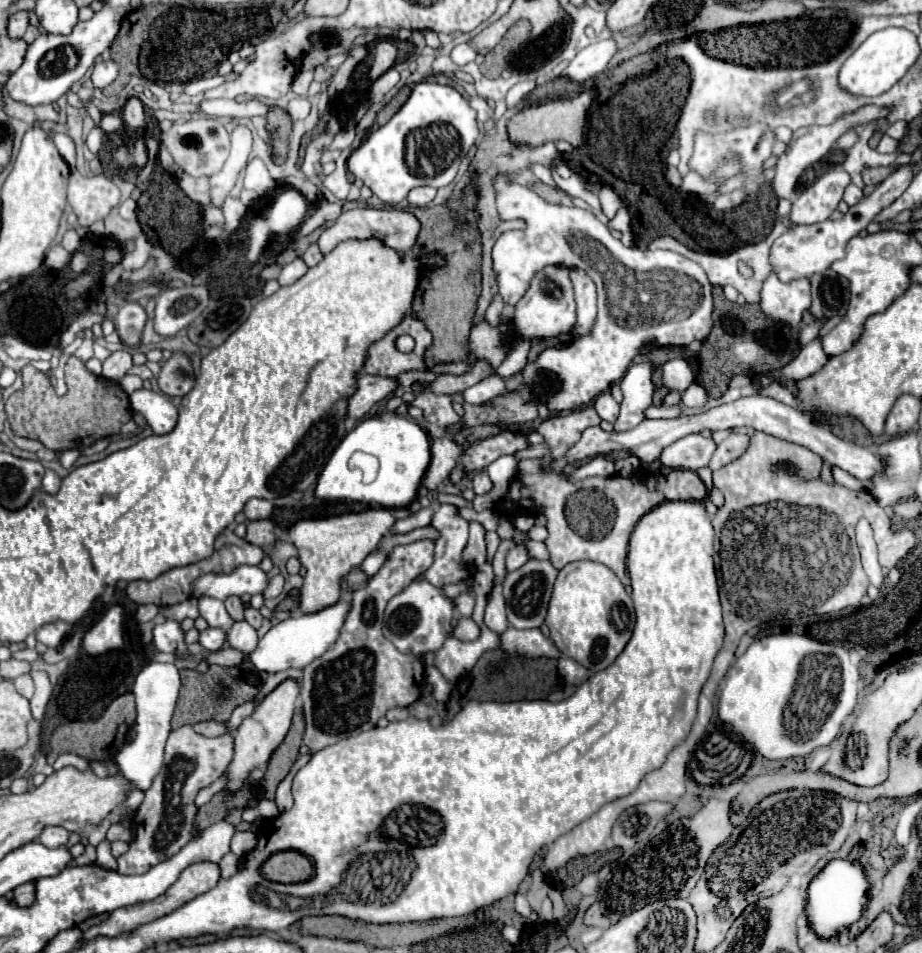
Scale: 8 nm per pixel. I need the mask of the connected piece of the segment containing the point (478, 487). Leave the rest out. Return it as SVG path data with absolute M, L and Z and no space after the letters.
M482 470L482 472L476 472L476 474L472 476L472 486L474 486L474 492L476 492L476 494L486 494L486 492L490 492L492 482L490 482L488 474Z

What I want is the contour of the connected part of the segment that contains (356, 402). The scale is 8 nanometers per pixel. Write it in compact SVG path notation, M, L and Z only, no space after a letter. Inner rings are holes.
M358 374L356 376L356 392L348 398L346 418L354 420L354 422L362 420L376 402L392 396L394 388L396 388L394 378L378 378L378 376L370 376L370 374Z

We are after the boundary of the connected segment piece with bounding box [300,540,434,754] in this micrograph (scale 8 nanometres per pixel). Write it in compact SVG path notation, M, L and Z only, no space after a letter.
M418 540L406 546L396 546L382 568L372 576L366 588L356 590L352 594L352 610L346 616L342 634L338 642L326 650L326 654L318 660L314 660L310 666L304 670L302 678L302 688L300 688L300 698L304 706L304 716L306 716L306 732L304 732L304 744L310 748L310 754L316 754L318 750L340 742L342 738L356 736L360 732L372 730L376 722L390 710L390 708L406 708L412 702L420 698L422 686L424 686L424 664L420 658L414 654L402 654L396 650L396 646L384 638L382 634L382 616L386 602L394 596L400 594L414 578L418 578L422 572L426 572L432 566L434 560L434 542L432 540Z

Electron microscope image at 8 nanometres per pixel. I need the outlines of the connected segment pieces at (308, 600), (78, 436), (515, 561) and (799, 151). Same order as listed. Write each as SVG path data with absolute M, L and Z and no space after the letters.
M370 508L360 514L342 514L322 520L300 520L288 530L288 538L298 548L298 558L308 570L304 576L304 586L300 590L300 610L322 610L330 602L338 602L342 574L350 566L360 566L364 558L378 546L378 542L388 534L394 524L394 516L386 508Z
M74 356L66 362L66 384L70 386L66 396L56 396L50 378L30 364L22 368L22 380L24 388L6 400L6 416L10 416L12 432L22 438L38 440L50 450L62 452L66 448L90 446L102 436L118 434L120 428L132 418L128 394L118 384L94 376L84 362Z
M516 546L516 548L512 548L510 552L508 552L508 556L506 556L506 570L508 572L514 572L514 570L518 570L520 566L524 566L526 562L528 562L528 552L526 552L526 548L524 546Z
M866 104L854 112L848 112L848 114L842 114L836 118L836 122L828 124L828 126L810 126L810 128L800 128L794 132L794 138L792 142L788 144L788 150L778 158L778 164L776 164L776 176L772 180L772 188L776 192L778 198L790 198L794 200L794 188L796 188L796 182L800 178L800 174L812 166L814 162L818 162L824 154L830 152L830 148L834 146L834 142L846 134L848 130L860 126L860 124L866 124L866 122L872 122L872 120L878 120L882 116L886 116L890 112L890 108L886 106L876 106L876 104Z

